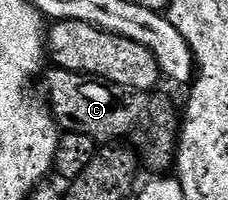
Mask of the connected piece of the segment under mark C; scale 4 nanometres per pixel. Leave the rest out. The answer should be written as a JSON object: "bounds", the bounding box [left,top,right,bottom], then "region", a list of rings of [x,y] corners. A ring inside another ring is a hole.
{"bounds":[47,67,178,171],"region":[[[62,67],[49,68],[47,104],[56,124],[70,133],[90,135],[98,143],[112,143],[132,133],[140,144],[142,161],[152,169],[168,171],[173,168],[178,144],[178,113],[168,101],[151,101],[148,93],[138,93],[113,85],[83,73],[66,71]],[[144,152],[144,157],[143,153]]]}

